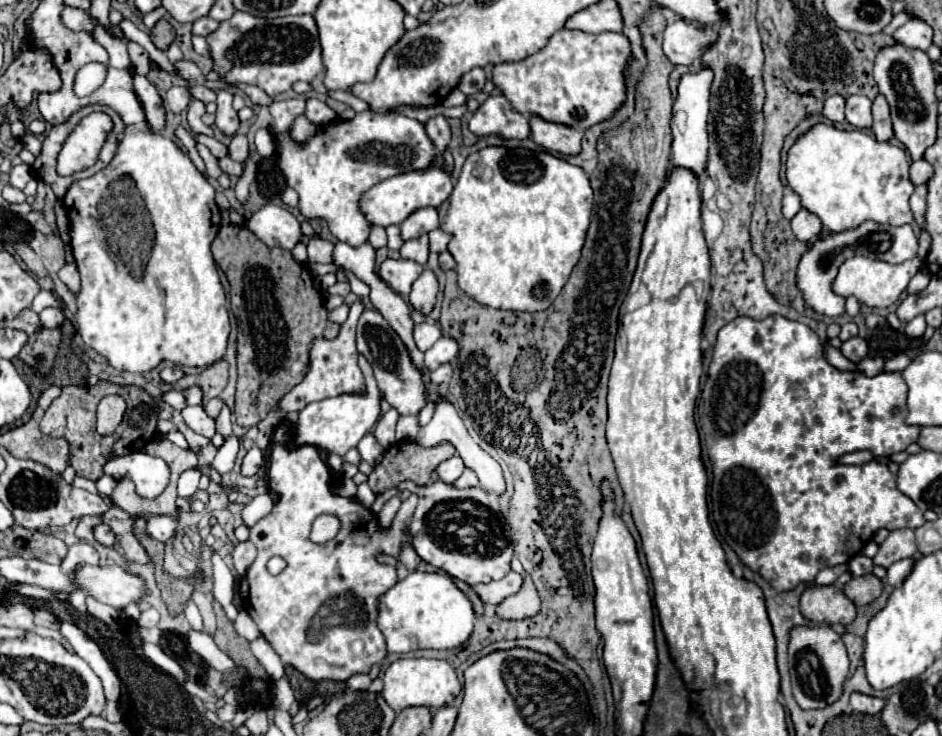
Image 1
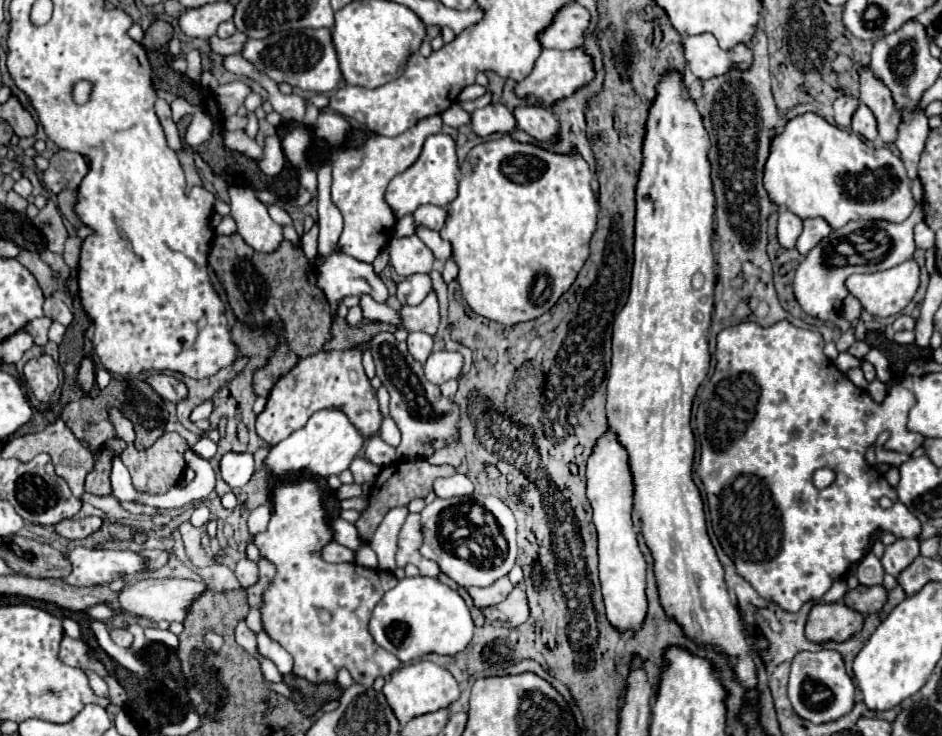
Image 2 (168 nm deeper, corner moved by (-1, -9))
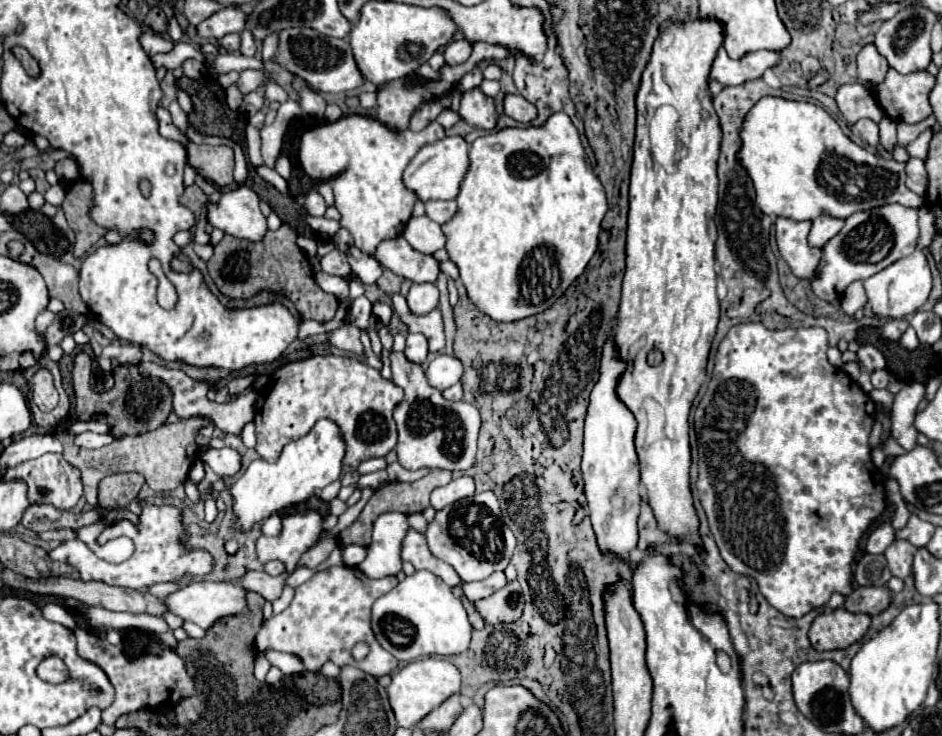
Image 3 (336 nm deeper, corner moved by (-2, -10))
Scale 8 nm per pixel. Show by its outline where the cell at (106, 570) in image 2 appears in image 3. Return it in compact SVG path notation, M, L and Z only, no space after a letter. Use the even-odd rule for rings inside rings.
M139 500L139 506L141 506L139 524L133 524L129 520L117 520L97 536L99 544L105 544L107 540L113 540L117 536L129 536L135 544L135 552L129 560L125 560L121 564L109 564L101 558L97 558L87 548L87 544L83 544L79 540L67 540L67 542L59 544L57 548L49 550L47 552L49 558L73 566L81 574L81 580L85 580L85 582L101 580L105 584L125 586L125 588L147 588L147 586L153 586L159 582L177 582L187 574L205 576L213 570L213 556L207 550L191 548L187 544L189 532L183 522L181 508L175 508L169 504L157 506L157 504L149 504L145 500Z

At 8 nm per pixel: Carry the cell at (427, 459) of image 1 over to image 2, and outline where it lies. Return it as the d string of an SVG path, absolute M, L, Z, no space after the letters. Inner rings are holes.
M416 459L416 461L396 461L390 467L384 467L382 473L378 475L378 479L372 485L370 497L368 497L368 509L360 515L360 519L356 521L356 529L360 533L360 537L364 541L370 541L374 537L376 527L380 525L380 521L384 519L384 515L398 507L398 505L408 505L412 499L416 497L426 497L432 491L432 483L438 477L448 477L454 475L456 469L452 465L432 465L426 459Z

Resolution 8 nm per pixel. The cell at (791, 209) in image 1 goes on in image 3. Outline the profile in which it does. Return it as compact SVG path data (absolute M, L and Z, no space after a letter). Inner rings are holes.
M789 218L775 220L775 238L779 254L789 264L791 272L801 280L813 280L817 276L817 266L823 256L821 248L809 246L809 230L811 222L795 222Z

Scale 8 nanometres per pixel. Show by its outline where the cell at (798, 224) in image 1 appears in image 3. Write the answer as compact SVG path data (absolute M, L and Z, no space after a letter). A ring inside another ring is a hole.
M821 214L813 220L813 228L809 232L809 244L811 246L817 246L817 248L823 248L825 242L829 242L843 226L845 222L841 218L833 218L833 216L827 216L827 214Z

